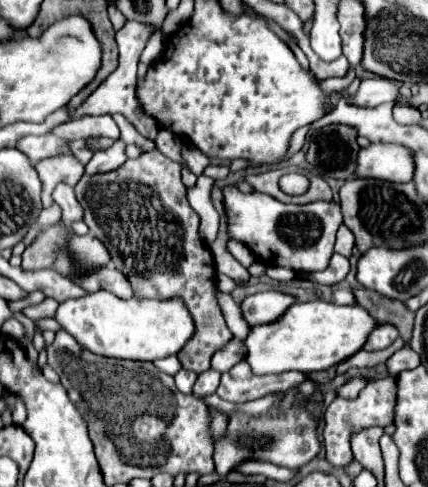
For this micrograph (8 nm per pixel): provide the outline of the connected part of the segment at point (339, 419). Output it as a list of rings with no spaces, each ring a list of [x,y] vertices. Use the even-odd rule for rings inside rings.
[[[383,378],[369,382],[357,400],[345,400],[335,398],[327,410],[325,410],[325,428],[323,428],[323,444],[327,450],[327,460],[333,466],[347,468],[353,462],[353,450],[351,450],[351,436],[371,428],[371,426],[389,426],[393,424],[393,412],[397,404],[397,380],[395,378]]]

